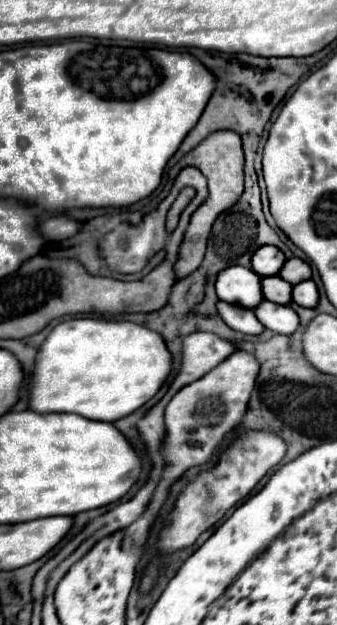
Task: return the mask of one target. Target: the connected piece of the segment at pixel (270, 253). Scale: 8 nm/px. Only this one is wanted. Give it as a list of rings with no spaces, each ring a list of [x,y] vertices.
[[[264,245],[262,249],[258,249],[252,257],[252,269],[254,273],[258,273],[260,277],[268,277],[268,275],[278,275],[282,265],[284,265],[286,257],[280,249],[276,249],[274,245]]]

